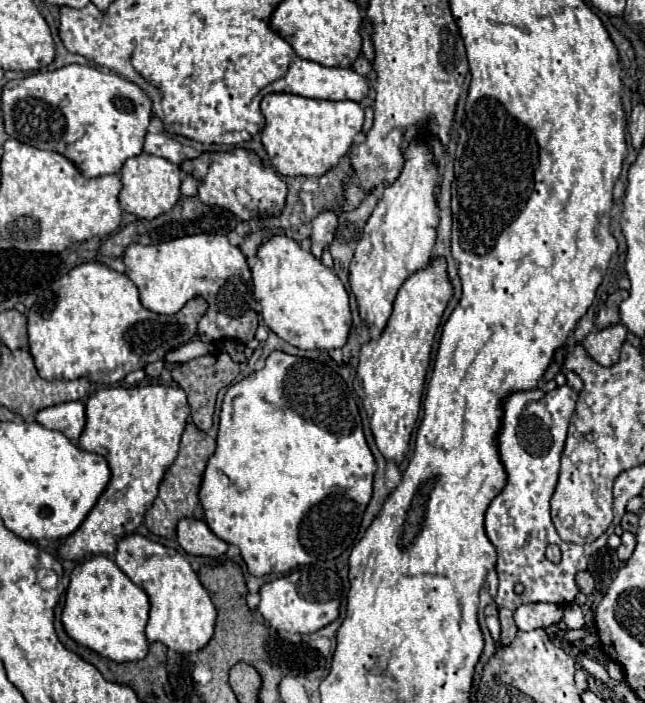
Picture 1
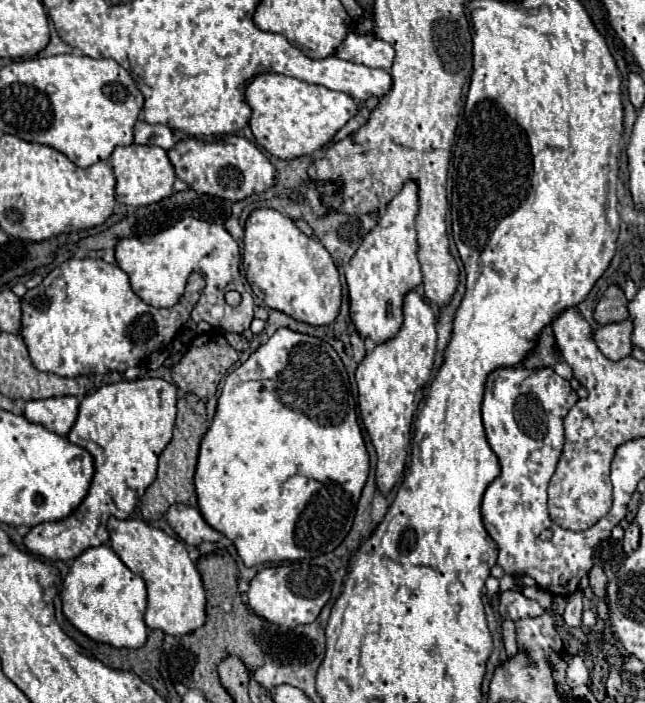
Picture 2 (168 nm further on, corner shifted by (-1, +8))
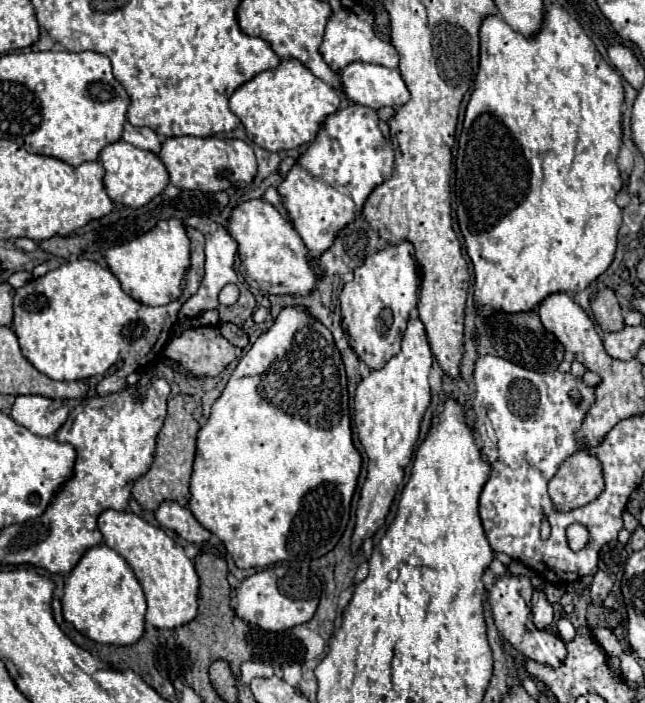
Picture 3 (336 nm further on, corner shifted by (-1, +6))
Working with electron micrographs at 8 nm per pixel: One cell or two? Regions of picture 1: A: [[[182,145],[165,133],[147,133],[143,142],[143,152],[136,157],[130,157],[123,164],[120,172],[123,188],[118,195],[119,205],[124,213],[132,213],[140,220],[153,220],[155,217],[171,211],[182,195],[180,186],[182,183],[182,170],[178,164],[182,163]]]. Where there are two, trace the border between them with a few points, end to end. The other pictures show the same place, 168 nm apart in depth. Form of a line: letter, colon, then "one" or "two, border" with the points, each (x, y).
A: two, border (143, 152), (162, 156), (170, 162), (177, 164)

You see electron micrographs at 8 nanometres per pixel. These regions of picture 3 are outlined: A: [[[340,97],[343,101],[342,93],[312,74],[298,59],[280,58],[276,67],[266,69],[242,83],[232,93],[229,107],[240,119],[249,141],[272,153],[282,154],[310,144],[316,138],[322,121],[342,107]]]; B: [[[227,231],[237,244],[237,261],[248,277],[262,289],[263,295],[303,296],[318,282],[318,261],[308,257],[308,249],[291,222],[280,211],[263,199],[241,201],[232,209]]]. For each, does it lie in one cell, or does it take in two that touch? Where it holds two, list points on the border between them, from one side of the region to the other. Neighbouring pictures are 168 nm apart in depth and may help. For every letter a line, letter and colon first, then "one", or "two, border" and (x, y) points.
A: one
B: one

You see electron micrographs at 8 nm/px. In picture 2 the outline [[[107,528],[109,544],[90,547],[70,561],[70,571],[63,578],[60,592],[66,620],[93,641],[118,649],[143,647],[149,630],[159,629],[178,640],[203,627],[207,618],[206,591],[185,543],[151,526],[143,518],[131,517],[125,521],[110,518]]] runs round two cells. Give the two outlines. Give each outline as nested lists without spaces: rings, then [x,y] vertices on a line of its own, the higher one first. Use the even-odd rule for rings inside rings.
[[[110,518],[107,523],[109,546],[120,561],[139,575],[147,588],[147,608],[144,621],[149,630],[159,629],[176,640],[203,627],[207,618],[207,597],[196,564],[188,556],[187,546],[181,540],[151,526],[143,518],[125,521]]]
[[[109,544],[86,549],[70,561],[69,569],[60,592],[66,620],[93,641],[118,649],[143,647],[149,632],[144,621],[147,588],[143,579],[120,561]]]

